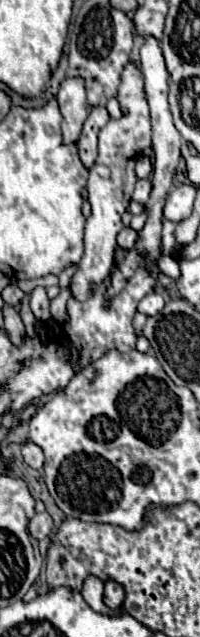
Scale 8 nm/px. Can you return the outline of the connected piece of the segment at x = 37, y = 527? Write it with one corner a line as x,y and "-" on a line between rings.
43,511
43,513
37,513
33,519
31,519
31,523
29,523
29,531
31,531
31,535
35,537
35,539
45,539
45,537
49,537
51,535
51,531
53,531
53,519
51,519
51,515
47,513
47,511

